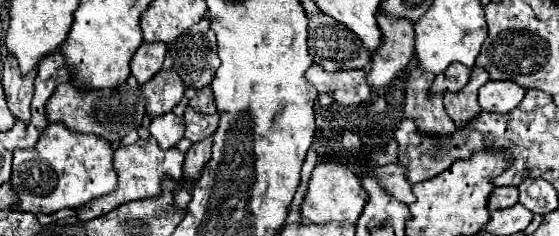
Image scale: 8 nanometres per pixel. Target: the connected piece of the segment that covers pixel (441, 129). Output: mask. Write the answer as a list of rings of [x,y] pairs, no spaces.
[[[410,71],[408,85],[406,85],[406,117],[414,121],[420,133],[424,135],[452,135],[456,125],[448,117],[442,105],[442,95],[430,97],[430,85],[432,75],[416,75],[416,71]]]

